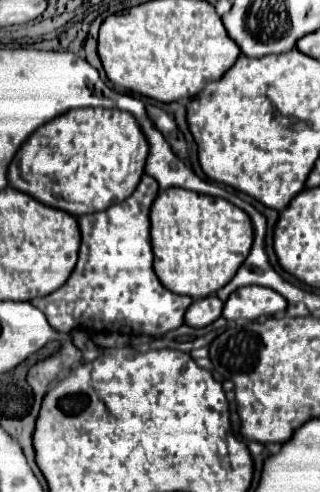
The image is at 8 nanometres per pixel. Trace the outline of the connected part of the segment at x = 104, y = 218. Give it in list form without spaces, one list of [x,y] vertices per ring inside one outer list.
[[[145,175],[137,191],[125,203],[113,205],[93,215],[81,215],[79,261],[69,281],[47,297],[31,303],[43,311],[55,331],[73,329],[119,331],[123,335],[163,335],[181,327],[191,297],[177,295],[161,285],[153,271],[153,251],[149,233],[149,211],[159,195],[159,183]]]

